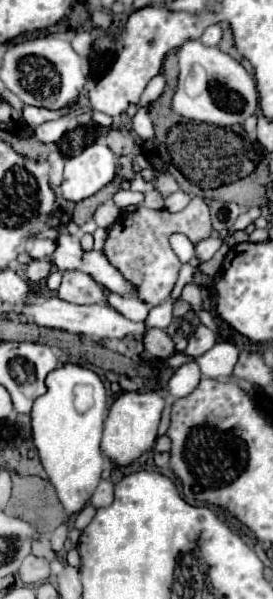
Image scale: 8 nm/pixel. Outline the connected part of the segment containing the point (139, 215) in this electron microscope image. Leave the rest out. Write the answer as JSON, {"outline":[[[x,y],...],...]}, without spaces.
{"outline":[[[193,198],[189,206],[177,214],[167,212],[167,210],[151,210],[151,208],[139,206],[135,212],[121,214],[119,220],[111,228],[107,228],[103,254],[125,276],[125,280],[133,284],[135,296],[145,304],[159,306],[161,302],[165,302],[177,282],[179,260],[169,244],[169,236],[175,232],[185,234],[193,244],[199,244],[201,240],[213,234],[209,208],[203,198]]]}

